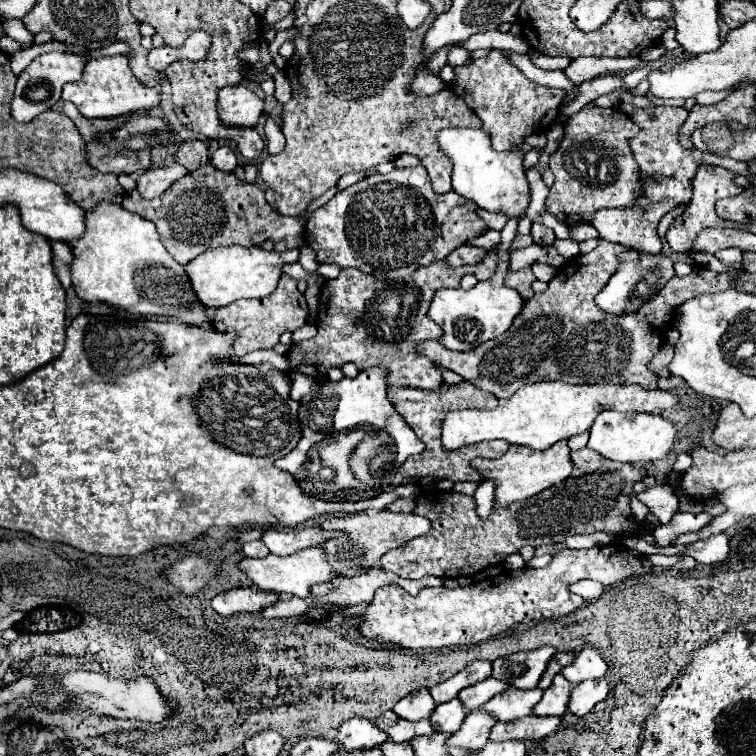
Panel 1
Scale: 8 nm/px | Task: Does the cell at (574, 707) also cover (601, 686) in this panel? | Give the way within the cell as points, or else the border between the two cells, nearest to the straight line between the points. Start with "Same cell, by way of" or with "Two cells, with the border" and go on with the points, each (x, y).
Same cell, by way of (586, 698)

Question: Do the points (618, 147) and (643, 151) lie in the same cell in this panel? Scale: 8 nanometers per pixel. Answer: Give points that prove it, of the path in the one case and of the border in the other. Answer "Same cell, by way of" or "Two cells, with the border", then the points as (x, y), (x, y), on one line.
Two cells, with the border (631, 205), (635, 202), (641, 176), (629, 141), (640, 133), (640, 128), (624, 113)

